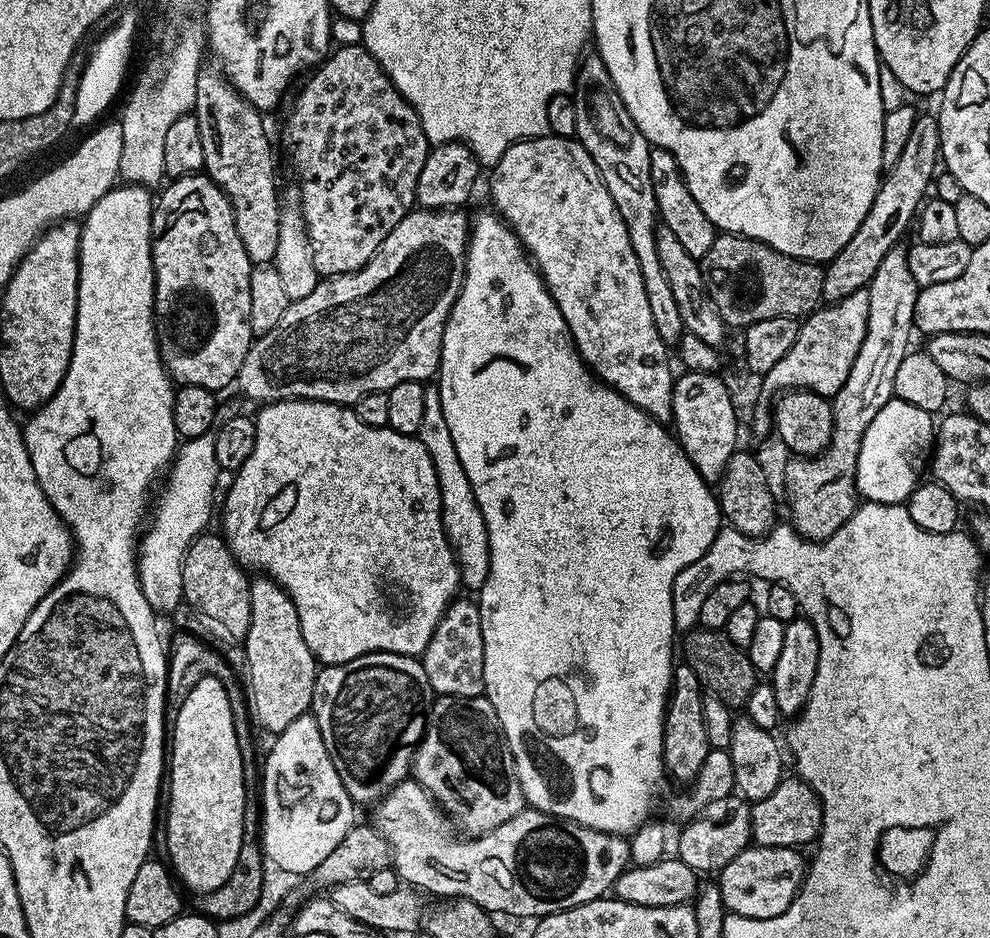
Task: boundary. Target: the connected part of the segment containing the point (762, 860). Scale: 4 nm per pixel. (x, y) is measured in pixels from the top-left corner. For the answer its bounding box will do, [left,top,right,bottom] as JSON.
[718,846,806,918]

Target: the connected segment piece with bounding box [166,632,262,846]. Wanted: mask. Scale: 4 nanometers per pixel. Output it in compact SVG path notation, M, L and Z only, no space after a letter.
M184 632L181 636L176 636L170 640L170 651L168 657L168 691L166 693L166 704L169 709L175 710L180 707L180 703L194 690L194 686L202 678L213 676L226 686L226 698L230 698L230 710L234 714L234 730L238 734L238 750L242 754L242 766L244 767L244 789L248 795L248 801L244 804L244 842L251 846L259 841L262 836L262 764L256 760L256 740L252 737L254 733L254 720L250 715L245 689L236 681L236 676L232 673L232 668L207 644L204 640L199 640L192 632Z

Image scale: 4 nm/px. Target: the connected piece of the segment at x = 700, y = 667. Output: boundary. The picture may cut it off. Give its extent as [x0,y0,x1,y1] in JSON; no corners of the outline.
[683,626,758,710]

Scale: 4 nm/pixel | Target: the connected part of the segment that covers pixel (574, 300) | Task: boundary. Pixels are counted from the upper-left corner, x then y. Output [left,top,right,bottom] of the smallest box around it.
[491,136,674,426]

